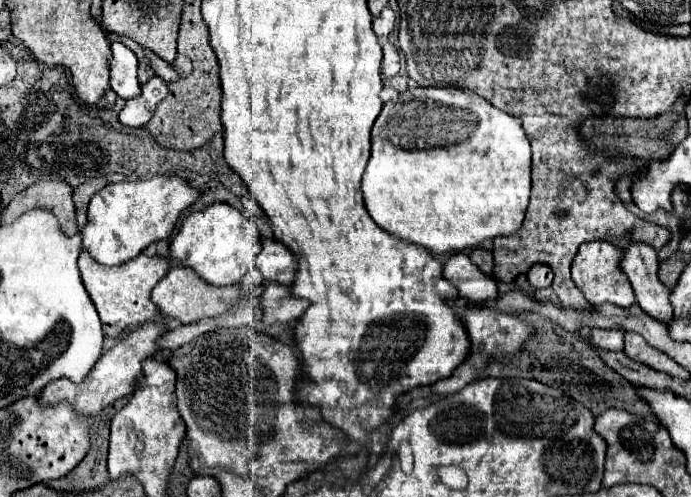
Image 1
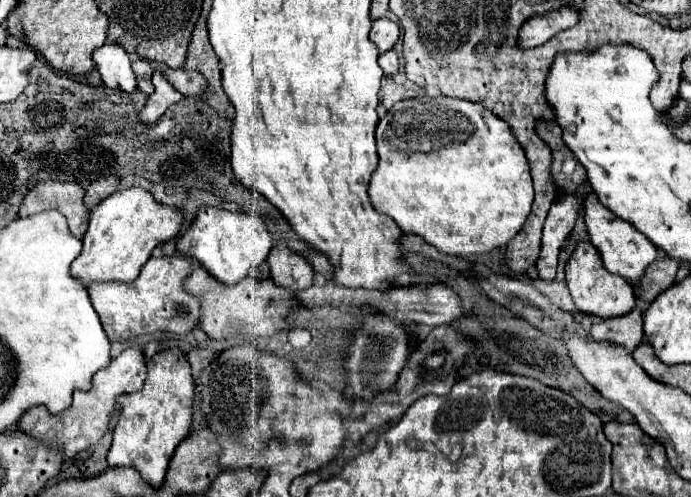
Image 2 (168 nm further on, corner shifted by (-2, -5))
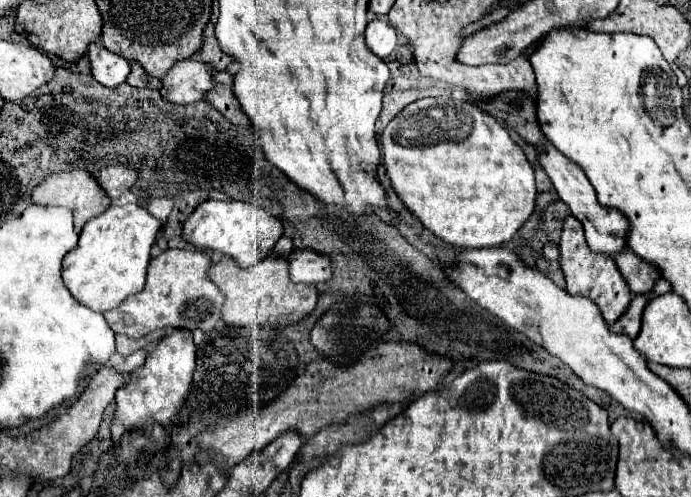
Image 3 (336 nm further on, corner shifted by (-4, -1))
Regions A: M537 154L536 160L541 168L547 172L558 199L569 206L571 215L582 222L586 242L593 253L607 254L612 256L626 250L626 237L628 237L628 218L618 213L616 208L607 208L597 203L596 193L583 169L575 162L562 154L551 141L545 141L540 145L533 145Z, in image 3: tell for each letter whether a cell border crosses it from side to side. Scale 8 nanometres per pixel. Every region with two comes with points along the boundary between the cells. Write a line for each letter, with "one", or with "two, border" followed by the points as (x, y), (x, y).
A: one

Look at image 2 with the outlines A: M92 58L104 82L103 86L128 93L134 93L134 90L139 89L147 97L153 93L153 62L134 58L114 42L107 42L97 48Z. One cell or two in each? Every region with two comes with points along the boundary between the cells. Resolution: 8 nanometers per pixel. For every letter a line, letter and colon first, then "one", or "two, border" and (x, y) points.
A: two, border (133, 57), (131, 67), (135, 74), (137, 88)

